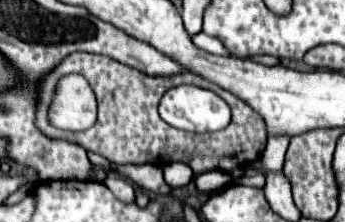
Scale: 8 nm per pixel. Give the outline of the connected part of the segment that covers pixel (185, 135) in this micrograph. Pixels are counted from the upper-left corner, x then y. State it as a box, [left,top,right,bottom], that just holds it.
[35,53,267,175]

